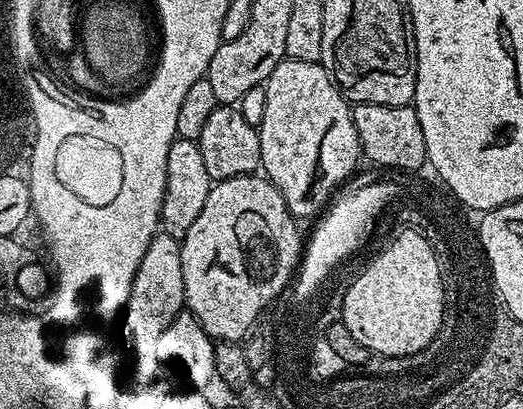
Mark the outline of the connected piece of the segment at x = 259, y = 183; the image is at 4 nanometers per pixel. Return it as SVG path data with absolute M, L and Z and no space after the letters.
M263 175L235 176L213 183L202 214L198 214L194 226L186 230L180 241L184 302L187 311L196 315L213 341L243 341L243 336L251 333L251 322L256 312L260 312L260 304L265 304L268 296L278 294L281 286L289 286L302 259L296 224L297 217L286 206L282 194Z

